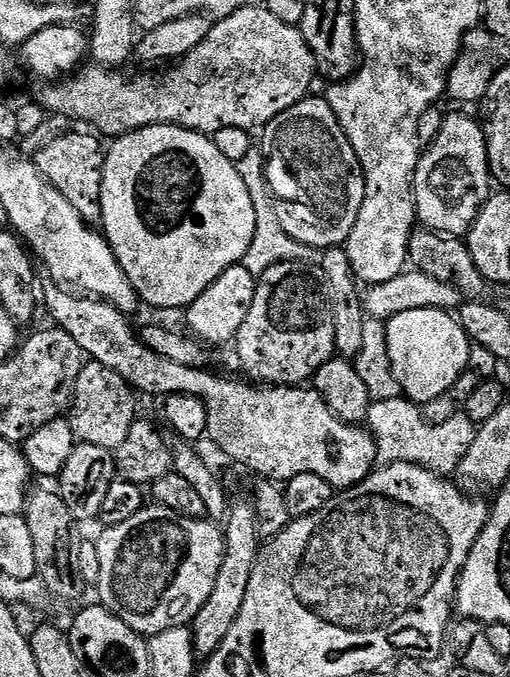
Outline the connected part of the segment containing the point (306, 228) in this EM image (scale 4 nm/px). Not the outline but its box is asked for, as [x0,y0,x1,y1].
[270,94,364,250]

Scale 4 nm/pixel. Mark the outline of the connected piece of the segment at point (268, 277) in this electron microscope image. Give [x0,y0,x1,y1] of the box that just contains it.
[234,260,337,386]

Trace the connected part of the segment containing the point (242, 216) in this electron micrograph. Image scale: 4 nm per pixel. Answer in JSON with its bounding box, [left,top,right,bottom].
[102,124,254,309]

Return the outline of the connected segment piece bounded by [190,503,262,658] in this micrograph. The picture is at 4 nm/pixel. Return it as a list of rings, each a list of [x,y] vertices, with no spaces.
[[[233,503],[228,509],[222,531],[224,557],[222,566],[218,569],[218,578],[214,582],[214,590],[210,590],[210,598],[206,606],[198,610],[190,625],[194,650],[200,658],[214,655],[218,646],[222,646],[226,634],[230,634],[230,626],[234,626],[238,618],[238,610],[242,610],[242,602],[246,602],[246,586],[250,586],[250,574],[254,574],[254,562],[262,547],[262,537],[256,525],[256,509],[251,503]]]

